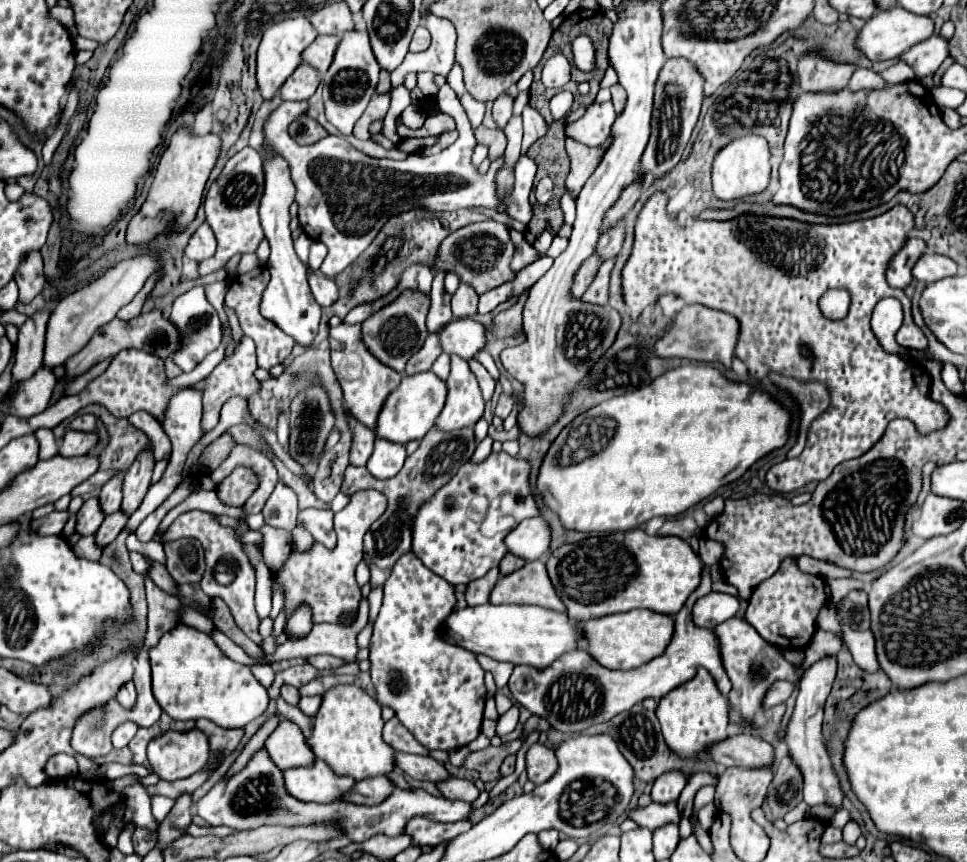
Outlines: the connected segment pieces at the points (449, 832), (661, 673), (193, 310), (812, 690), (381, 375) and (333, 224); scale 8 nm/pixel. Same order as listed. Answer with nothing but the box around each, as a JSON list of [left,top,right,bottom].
[[405,816,467,846],[509,568,731,732],[169,286,221,372],[787,656,843,808],[329,324,401,430],[263,84,535,276]]

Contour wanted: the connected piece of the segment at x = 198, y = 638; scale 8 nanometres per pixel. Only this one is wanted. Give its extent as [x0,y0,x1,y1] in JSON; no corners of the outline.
[151,624,269,728]

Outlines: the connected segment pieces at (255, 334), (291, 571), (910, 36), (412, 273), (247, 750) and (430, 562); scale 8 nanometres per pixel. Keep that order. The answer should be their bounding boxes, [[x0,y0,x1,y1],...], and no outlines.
[[225,266,295,370],[273,490,387,626],[855,6,933,62],[381,262,433,304],[227,714,279,776],[413,452,541,586]]

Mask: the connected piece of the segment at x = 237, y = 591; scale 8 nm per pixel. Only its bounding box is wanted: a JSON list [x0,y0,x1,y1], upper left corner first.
[165,510,261,644]

